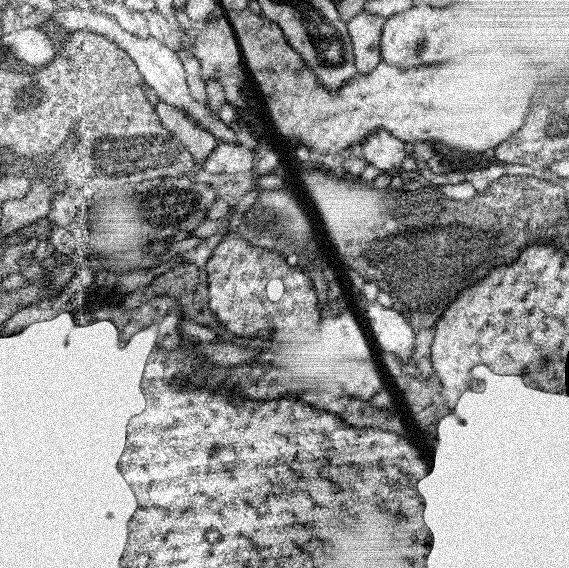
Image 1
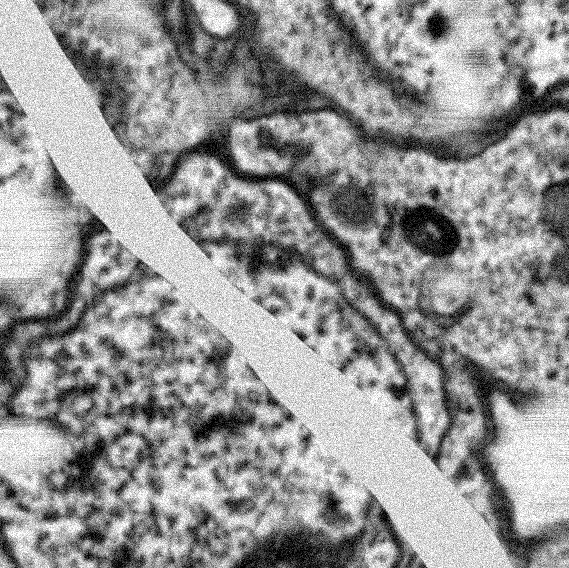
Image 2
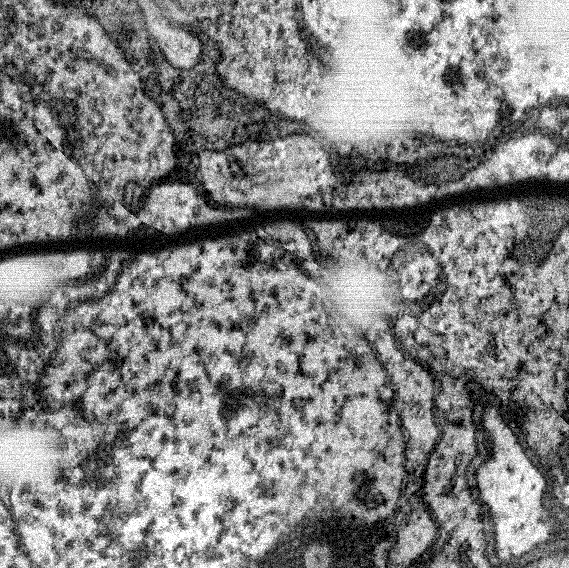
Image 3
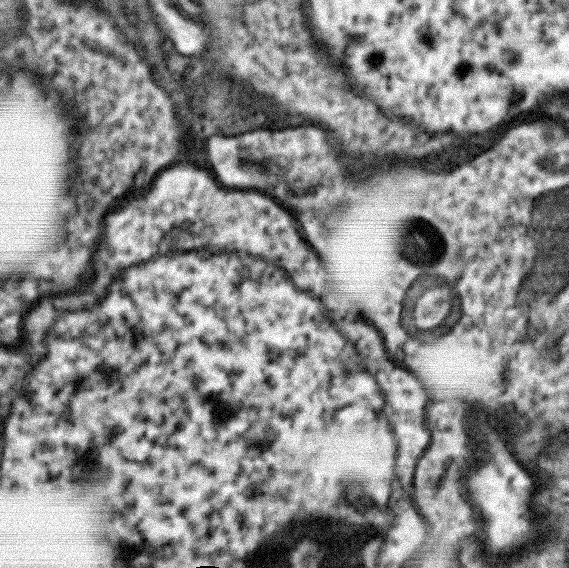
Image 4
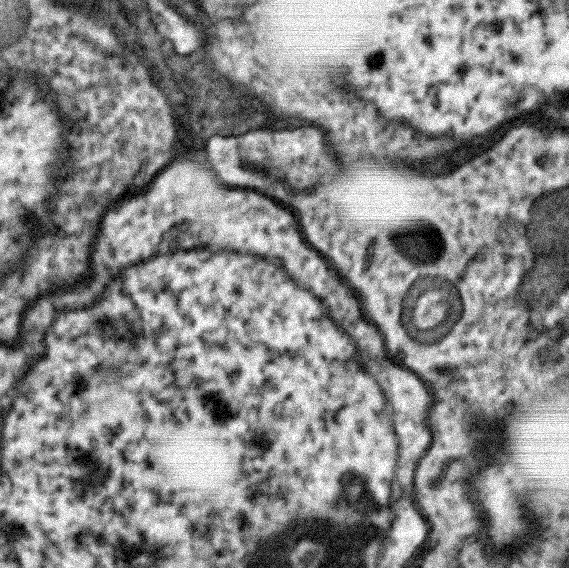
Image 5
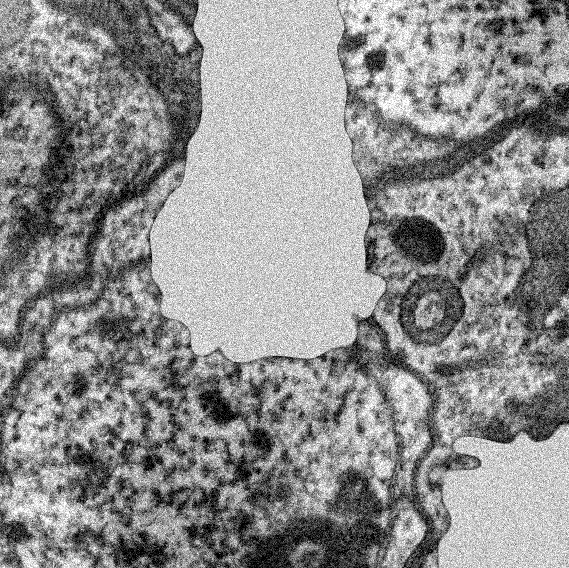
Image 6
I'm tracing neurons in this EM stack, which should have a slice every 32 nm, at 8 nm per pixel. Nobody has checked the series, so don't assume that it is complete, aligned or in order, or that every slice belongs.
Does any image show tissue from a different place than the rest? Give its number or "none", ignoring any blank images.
1

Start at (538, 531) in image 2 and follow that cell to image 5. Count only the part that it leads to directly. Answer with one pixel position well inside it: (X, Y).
(500, 489)

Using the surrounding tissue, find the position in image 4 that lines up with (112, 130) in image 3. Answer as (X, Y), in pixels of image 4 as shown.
(122, 118)

